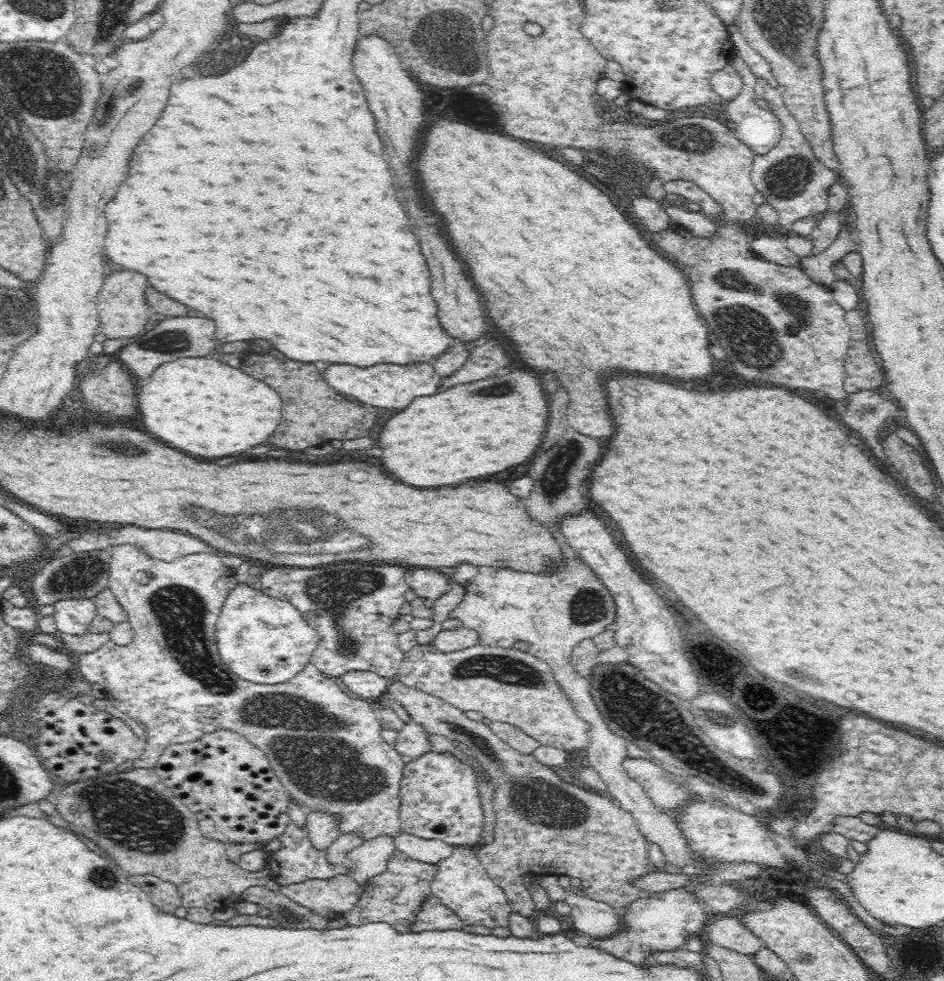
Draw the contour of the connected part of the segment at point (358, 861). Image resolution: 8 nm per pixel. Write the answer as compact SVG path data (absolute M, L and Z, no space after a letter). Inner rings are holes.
M386 833L364 840L362 844L351 848L346 854L347 862L344 865L348 867L348 875L363 886L369 876L385 869L385 860L395 850L392 836Z

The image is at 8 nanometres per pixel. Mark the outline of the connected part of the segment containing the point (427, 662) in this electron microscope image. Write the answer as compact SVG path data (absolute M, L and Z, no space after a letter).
M432 644L414 645L410 650L400 652L397 660L397 673L394 680L410 688L440 698L460 710L476 710L490 721L504 721L515 724L518 728L535 738L540 744L550 745L563 751L576 752L587 745L587 724L578 718L572 705L564 699L562 691L551 678L551 670L540 658L518 649L492 648L490 646L472 645L461 649L444 652Z

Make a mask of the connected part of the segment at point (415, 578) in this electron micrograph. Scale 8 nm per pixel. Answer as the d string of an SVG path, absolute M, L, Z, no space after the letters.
M410 568L406 571L412 580L412 593L424 598L436 600L451 590L452 580L446 574L437 572L435 568Z

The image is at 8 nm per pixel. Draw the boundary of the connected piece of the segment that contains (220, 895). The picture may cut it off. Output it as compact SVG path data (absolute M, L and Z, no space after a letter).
M140 766L134 770L116 771L69 782L68 786L62 786L56 794L54 808L58 812L58 817L74 824L78 832L86 834L100 848L110 852L110 858L114 858L111 860L114 866L121 867L123 873L154 875L164 881L175 883L182 896L181 902L188 909L203 906L210 908L213 913L223 910L242 900L242 895L248 888L265 887L269 881L274 880L271 868L250 872L230 861L226 855L227 845L215 838L208 838L202 830L199 830L197 818L192 811L188 810L187 805L157 779L152 769Z

